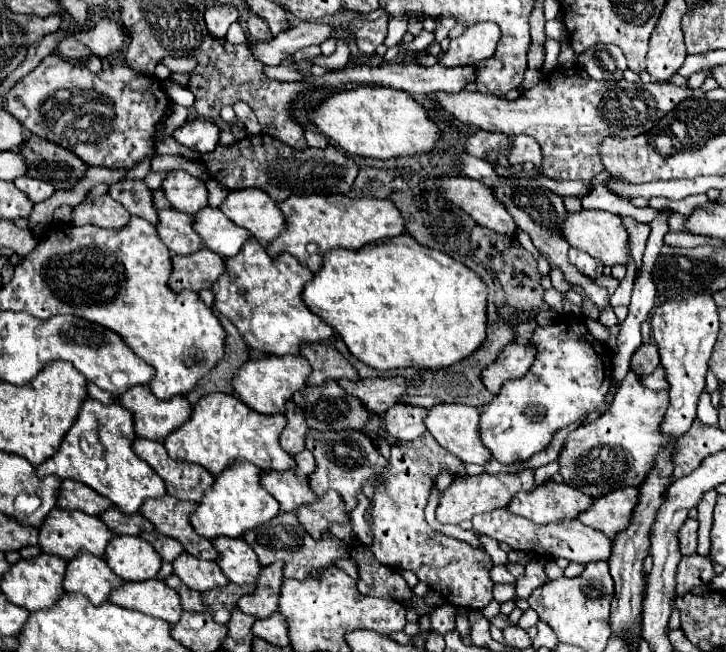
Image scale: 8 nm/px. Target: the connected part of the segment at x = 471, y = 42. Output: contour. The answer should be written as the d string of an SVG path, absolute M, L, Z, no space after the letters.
M479 22L467 28L459 38L451 40L449 50L441 58L445 66L465 66L475 64L493 56L499 42L499 28L493 22Z

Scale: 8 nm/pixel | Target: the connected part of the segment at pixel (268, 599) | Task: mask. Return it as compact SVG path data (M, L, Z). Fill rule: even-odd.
M277 560L261 568L261 576L257 578L257 588L253 594L243 596L237 602L237 608L255 618L267 618L277 612L277 598L283 580L283 562Z

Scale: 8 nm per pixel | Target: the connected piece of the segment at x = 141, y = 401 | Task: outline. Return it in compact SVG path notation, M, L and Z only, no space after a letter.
M133 386L129 392L121 394L117 402L133 412L135 434L149 440L165 438L191 414L189 402L183 396L173 396L173 400L157 400L149 392L149 386Z

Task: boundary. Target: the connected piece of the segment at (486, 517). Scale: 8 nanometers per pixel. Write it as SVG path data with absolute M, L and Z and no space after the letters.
M497 508L493 512L477 514L473 516L473 528L479 530L481 534L487 534L495 538L497 542L509 544L513 550L529 552L535 556L551 556L551 558L567 558L571 562L595 562L595 560L607 560L611 556L611 540L603 534L597 532L579 520L563 520L561 524L533 524L531 520L525 520L523 516L517 516L509 512L507 508Z

